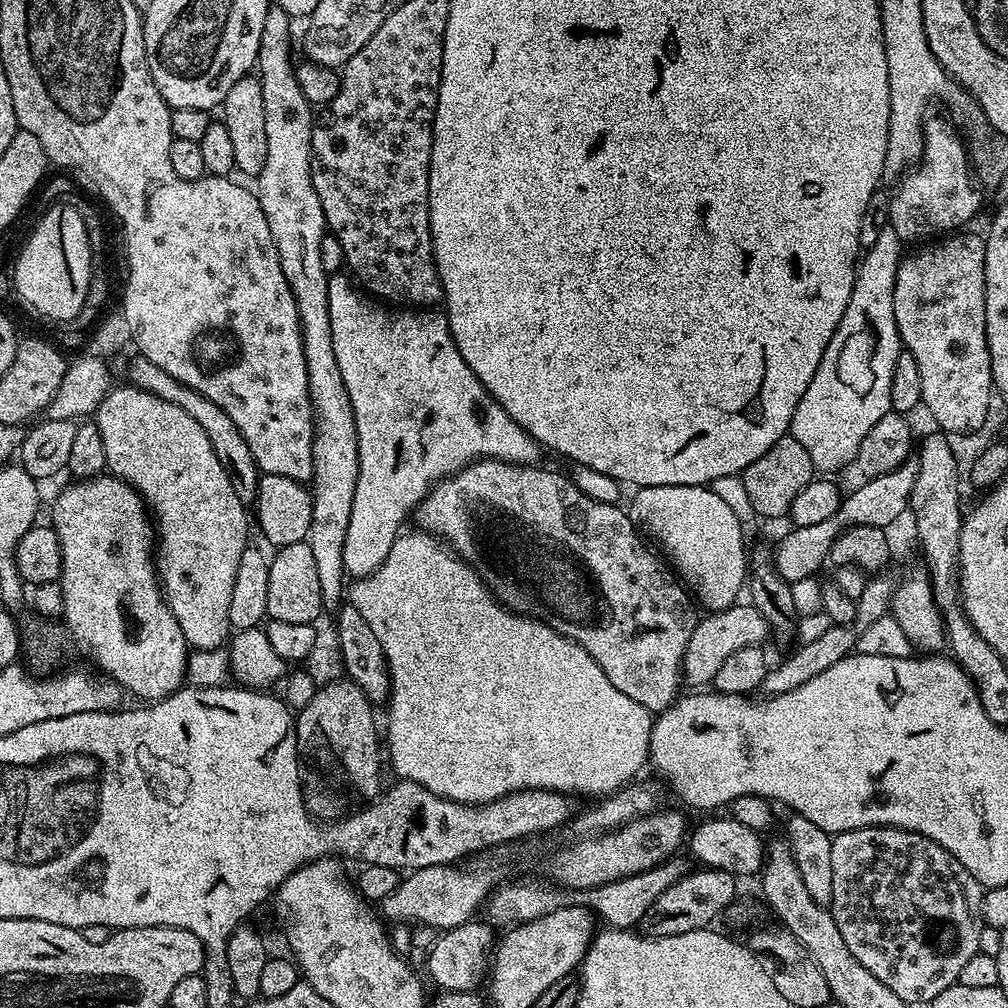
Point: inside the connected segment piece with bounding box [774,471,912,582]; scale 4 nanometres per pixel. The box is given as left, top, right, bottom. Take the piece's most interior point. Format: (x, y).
(881, 500)

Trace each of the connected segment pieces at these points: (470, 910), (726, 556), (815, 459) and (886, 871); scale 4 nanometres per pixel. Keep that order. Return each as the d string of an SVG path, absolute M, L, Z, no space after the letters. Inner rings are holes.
M439 864L409 871L400 884L382 901L378 908L388 922L407 922L409 925L425 924L435 930L457 928L473 919L485 907L494 891L492 876L488 872L475 872L456 864ZM384 911L384 912L383 912ZM392 920L392 921L391 921Z
M703 484L650 486L649 488L636 488L633 493L632 501L630 501L629 504L626 504L628 517L631 518L633 524L636 525L637 529L639 529L645 537L651 538L651 536L653 536L653 538L660 543L661 549L659 548L659 551L666 557L667 563L674 569L675 575L686 585L689 593L691 593L701 605L704 603L705 606L708 607L707 611L709 613L721 612L724 608L728 608L732 604L737 603L737 601L741 599L740 591L743 593L746 588L746 577L750 572L750 560L746 555L746 548L744 552L744 532L740 529L743 528L742 521L734 514L734 510L730 510L730 506L726 506L726 502L722 502L722 498L718 498L718 494L714 494L711 487Z
M887 226L881 230L874 246L867 248L859 257L854 290L850 294L846 314L842 314L842 322L838 322L834 338L830 338L826 354L822 354L822 362L818 362L818 370L814 370L814 378L810 378L810 386L806 386L802 402L798 402L798 410L794 410L790 434L802 442L806 454L810 454L813 469L820 471L821 468L824 471L821 473L828 474L831 468L851 465L870 426L874 426L874 422L878 422L878 418L885 416L892 407L890 378L894 378L894 362L898 362L898 354L902 350L894 316L895 275L902 259L900 248L902 242L891 226Z
M855 828L849 832L835 833L832 836L831 867L834 869L834 886L830 911L834 922L846 942L846 946L850 946L850 954L854 954L854 958L858 958L858 962L862 962L862 966L866 966L866 970L870 970L870 974L874 974L874 978L878 978L878 982L886 982L886 986L890 986L890 990L894 990L894 994L898 994L898 998L902 998L905 1005L924 1004L924 1006L928 1006L931 1005L934 998L938 998L938 994L942 994L942 990L946 990L959 981L962 966L966 966L966 962L970 962L970 958L974 958L974 954L978 952L978 934L982 927L980 907L985 889L980 887L974 874L970 874L970 870L966 870L966 866L962 866L962 862L958 862L958 858L954 858L954 854L942 850L942 846L938 846L938 842L910 830Z

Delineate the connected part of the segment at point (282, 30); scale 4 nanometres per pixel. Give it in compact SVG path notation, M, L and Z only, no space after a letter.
M279 6L269 7L266 14L266 23L262 26L262 42L260 43L258 58L256 59L258 79L262 86L262 102L264 103L264 113L266 114L266 166L262 166L259 176L255 177L254 191L258 202L262 206L262 214L266 214L266 226L270 226L270 234L274 238L274 246L278 250L278 258L282 262L282 274L286 274L286 282L290 286L290 290L294 294L294 302L298 306L300 337L302 338L302 346L306 354L306 374L308 375L308 389L312 399L312 414L314 417L311 483L313 485L316 484L316 488L314 487L312 492L312 521L310 522L310 530L308 531L306 543L310 546L310 550L314 550L314 563L316 563L318 569L318 582L322 582L324 608L336 610L341 607L342 601L346 596L346 584L344 588L344 580L346 581L344 547L346 546L346 526L350 526L350 506L354 506L354 486L358 482L358 434L354 426L354 410L350 406L350 394L346 394L346 382L342 382L342 370L338 370L338 358L334 358L334 338L330 338L330 302L326 302L330 274L322 266L322 238L326 234L326 225L324 223L324 215L322 214L322 202L318 202L318 190L314 190L314 182L312 181L312 130L314 127L312 112L314 112L314 108L313 105L309 104L306 95L303 94L302 87L299 86L299 80L296 77L297 65L294 61L292 62L292 25L294 25L294 20L291 16L288 16L284 8Z

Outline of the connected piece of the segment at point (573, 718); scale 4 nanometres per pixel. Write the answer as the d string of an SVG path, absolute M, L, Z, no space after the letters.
M415 531L397 535L394 546L390 546L390 554L386 554L386 562L382 562L374 574L357 579L353 583L356 585L350 588L351 604L358 610L358 614L362 614L362 618L366 618L370 630L374 630L382 645L382 654L386 654L388 676L392 680L392 690L386 705L386 756L392 759L392 768L397 772L395 775L402 780L418 782L426 786L426 790L459 804L486 804L489 800L497 800L524 788L548 788L552 792L577 792L580 796L603 798L617 788L625 787L635 777L632 775L648 764L653 713L636 704L634 698L626 698L626 694L622 694L622 690L618 690L618 686L614 686L614 682L602 674L602 666L598 666L598 662L594 662L594 658L590 658L590 654L586 654L578 642L555 632L540 620L505 608L485 586L484 580L471 564L460 559L431 532Z

